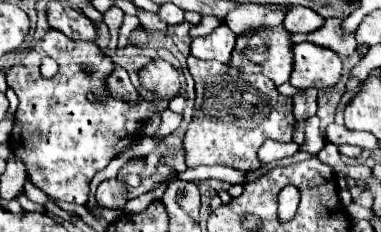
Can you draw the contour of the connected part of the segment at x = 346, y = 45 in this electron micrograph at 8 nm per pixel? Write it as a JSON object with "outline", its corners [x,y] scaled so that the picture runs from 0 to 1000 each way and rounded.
{"outline":[[[858,82],[853,108],[827,134],[827,151],[769,151],[769,177],[774,185],[790,185],[790,177],[827,177],[832,194],[848,194],[869,220],[879,220],[885,237],[900,237],[900,246],[921,246],[937,211],[937,168],[932,168],[932,142],[906,142],[900,116],[895,116],[900,82]]]}

